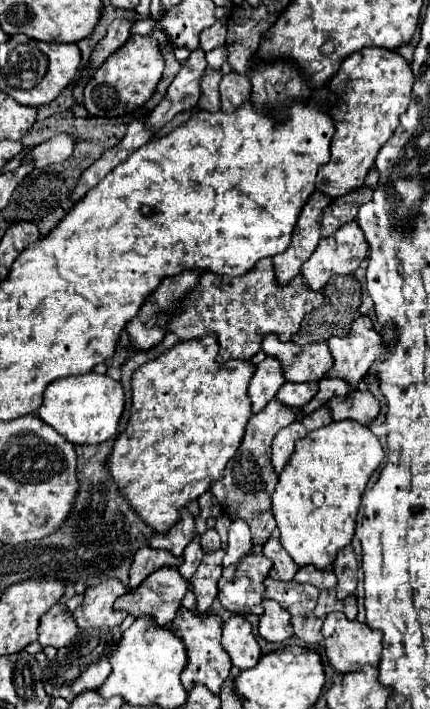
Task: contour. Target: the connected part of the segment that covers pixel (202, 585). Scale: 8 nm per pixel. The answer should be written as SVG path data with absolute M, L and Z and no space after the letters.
M224 549L212 551L212 553L204 553L200 567L196 569L194 577L190 579L192 591L196 593L196 609L200 613L206 613L216 597L216 583L222 575L222 557L224 557Z

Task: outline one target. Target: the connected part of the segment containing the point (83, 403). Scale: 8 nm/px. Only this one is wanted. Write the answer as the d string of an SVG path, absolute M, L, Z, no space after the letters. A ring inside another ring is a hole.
M86 373L78 377L64 377L52 381L46 387L44 403L38 409L38 417L52 425L70 443L78 445L98 445L112 439L118 431L118 423L124 411L124 391L120 381L108 375Z

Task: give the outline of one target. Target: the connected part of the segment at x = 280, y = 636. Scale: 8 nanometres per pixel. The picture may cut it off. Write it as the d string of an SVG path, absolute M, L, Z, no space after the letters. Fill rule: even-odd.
M264 599L264 615L260 617L258 633L270 643L282 643L292 637L290 613L282 609L276 601Z

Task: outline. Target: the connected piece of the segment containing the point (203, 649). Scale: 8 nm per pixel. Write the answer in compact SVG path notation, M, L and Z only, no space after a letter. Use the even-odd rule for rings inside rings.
M180 607L178 615L174 619L172 631L186 641L188 665L182 671L182 685L186 687L186 691L190 691L194 685L200 683L200 685L206 685L212 693L220 693L220 687L230 677L230 667L232 667L232 661L220 643L222 619L218 615L196 615L196 613Z

